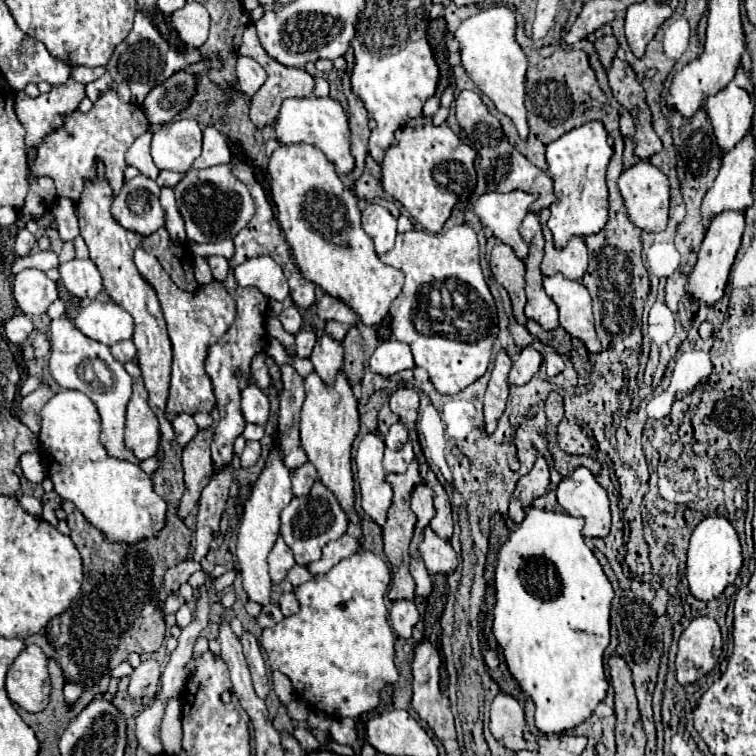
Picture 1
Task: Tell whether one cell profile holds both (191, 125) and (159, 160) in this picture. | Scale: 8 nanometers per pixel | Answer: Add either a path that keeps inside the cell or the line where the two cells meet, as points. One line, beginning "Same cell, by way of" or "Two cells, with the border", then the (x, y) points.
Same cell, by way of (170, 139)

